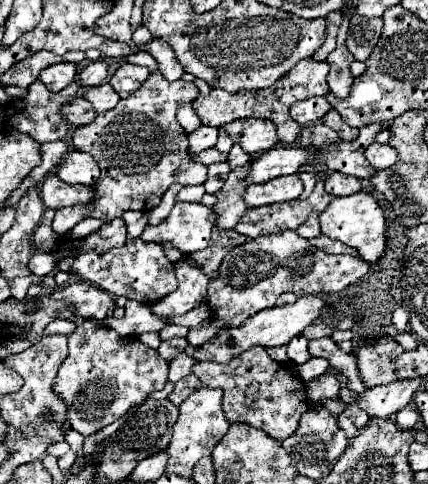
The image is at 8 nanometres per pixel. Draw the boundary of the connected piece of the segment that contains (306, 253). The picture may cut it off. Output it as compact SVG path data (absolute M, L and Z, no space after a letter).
M295 231L279 235L265 235L249 239L243 245L233 247L215 279L209 279L207 303L213 307L213 317L223 321L225 327L239 327L251 315L275 307L281 293L295 293L297 297L307 293L335 293L355 283L369 271L369 263L351 255L327 255L313 247L307 239L301 239Z

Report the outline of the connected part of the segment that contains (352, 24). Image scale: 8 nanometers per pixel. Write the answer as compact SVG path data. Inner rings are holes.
M353 15L349 19L349 33L347 33L347 49L353 53L355 59L365 61L373 47L377 45L377 39L383 29L383 19L365 19L361 15Z

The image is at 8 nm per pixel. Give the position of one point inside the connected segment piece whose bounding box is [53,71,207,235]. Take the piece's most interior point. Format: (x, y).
(141, 149)

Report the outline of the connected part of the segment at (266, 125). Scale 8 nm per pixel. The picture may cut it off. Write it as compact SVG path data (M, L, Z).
M237 119L223 125L223 131L233 139L233 143L241 145L241 149L249 155L269 151L277 145L275 125L267 119Z

